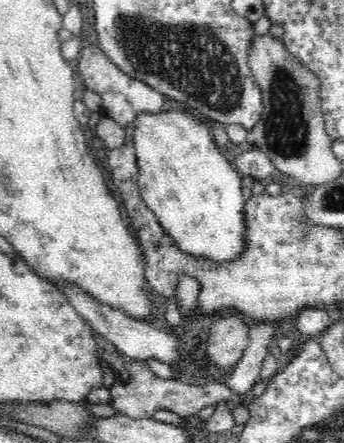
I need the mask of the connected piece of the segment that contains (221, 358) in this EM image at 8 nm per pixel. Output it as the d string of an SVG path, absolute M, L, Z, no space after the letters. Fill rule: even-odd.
M243 314L217 319L207 339L206 359L223 370L235 367L249 343L249 328Z

